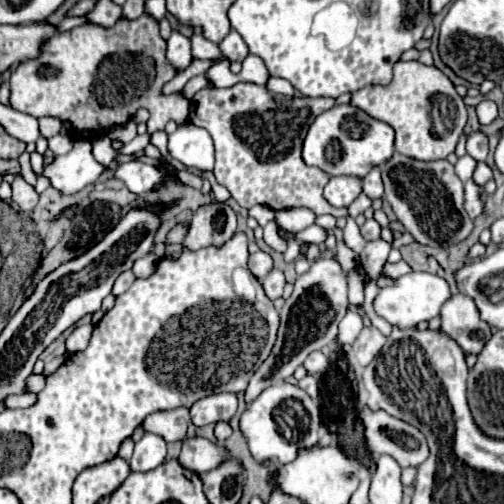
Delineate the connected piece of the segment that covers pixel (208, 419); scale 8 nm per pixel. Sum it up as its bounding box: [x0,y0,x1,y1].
[190,392,238,427]

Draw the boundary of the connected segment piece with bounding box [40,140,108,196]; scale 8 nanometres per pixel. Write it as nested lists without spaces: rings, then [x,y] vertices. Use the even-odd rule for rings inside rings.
[[[76,140],[68,154],[56,156],[50,164],[44,164],[40,176],[48,178],[58,192],[70,196],[98,182],[104,172],[108,172],[108,168],[92,158],[90,140]]]

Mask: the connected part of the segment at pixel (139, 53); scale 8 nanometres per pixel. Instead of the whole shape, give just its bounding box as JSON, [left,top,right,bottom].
[10,14,190,134]

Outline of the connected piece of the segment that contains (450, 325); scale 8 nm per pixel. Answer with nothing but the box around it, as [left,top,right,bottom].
[442,294,492,354]

